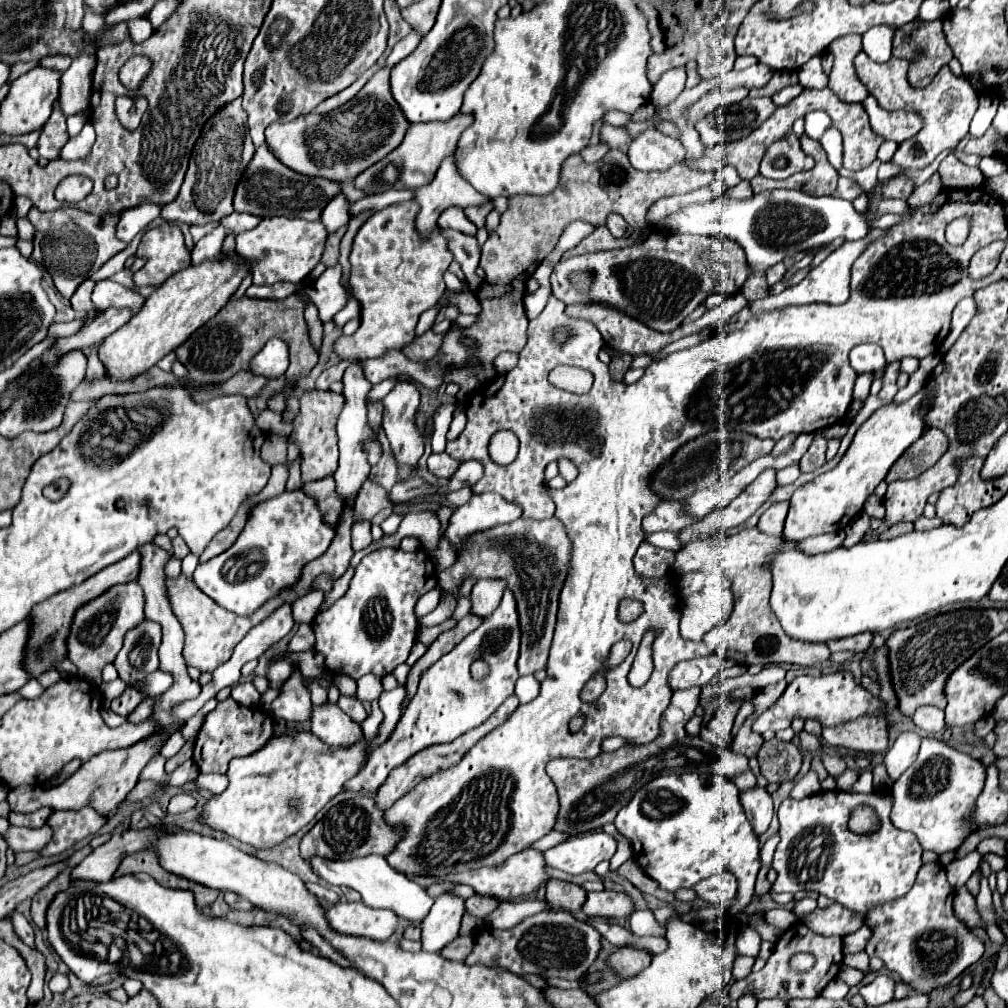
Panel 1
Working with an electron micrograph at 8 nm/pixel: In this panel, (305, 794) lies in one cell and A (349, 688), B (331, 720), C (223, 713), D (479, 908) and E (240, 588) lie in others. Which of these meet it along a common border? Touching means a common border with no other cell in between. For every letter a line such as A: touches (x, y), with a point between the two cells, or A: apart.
A: apart
B: touches (340, 748)
C: touches (247, 755)
D: apart
E: apart

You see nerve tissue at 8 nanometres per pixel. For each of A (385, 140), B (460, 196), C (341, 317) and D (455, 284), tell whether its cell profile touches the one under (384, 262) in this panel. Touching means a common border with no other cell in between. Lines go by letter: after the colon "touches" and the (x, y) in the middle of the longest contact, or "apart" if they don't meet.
A: apart
B: touches (415, 220)
C: touches (359, 303)
D: touches (444, 280)

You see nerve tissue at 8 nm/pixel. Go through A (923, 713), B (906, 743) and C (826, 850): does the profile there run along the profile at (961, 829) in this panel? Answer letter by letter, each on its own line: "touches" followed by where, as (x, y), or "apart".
A: touches (931, 736)
B: touches (914, 760)
C: touches (901, 829)

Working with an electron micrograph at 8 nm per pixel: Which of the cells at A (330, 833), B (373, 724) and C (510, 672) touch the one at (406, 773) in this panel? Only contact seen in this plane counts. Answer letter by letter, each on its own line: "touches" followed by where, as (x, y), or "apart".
A: touches (378, 804)
B: apart
C: touches (444, 742)

